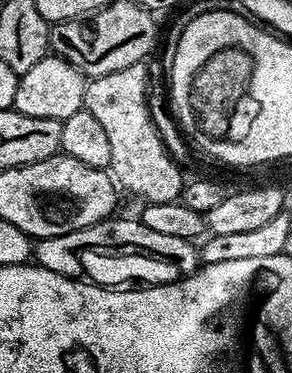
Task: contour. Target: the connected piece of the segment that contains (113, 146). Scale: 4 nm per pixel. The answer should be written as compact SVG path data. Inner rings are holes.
M141 63L122 67L122 71L110 71L110 75L93 77L84 86L84 109L106 131L110 139L110 172L121 190L129 189L136 197L145 197L148 203L179 201L184 190L186 176L172 162L156 125L148 110L148 69Z

